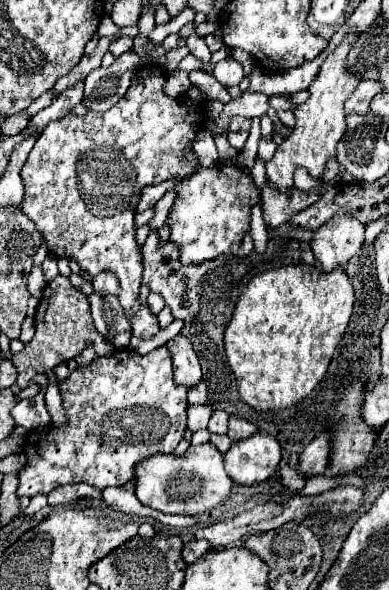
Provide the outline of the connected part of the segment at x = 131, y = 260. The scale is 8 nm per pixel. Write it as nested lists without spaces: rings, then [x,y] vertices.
[[[149,62],[143,64],[131,78],[131,86],[111,110],[107,112],[87,112],[85,116],[67,114],[61,120],[49,122],[41,136],[37,138],[27,162],[21,168],[21,178],[25,186],[21,210],[35,222],[41,232],[47,250],[55,256],[65,256],[77,260],[81,270],[99,274],[103,270],[113,270],[119,280],[119,304],[123,306],[129,322],[131,334],[137,338],[151,338],[159,332],[157,316],[147,304],[139,302],[139,284],[143,276],[141,252],[135,244],[135,208],[141,198],[141,190],[149,184],[161,184],[173,178],[185,178],[195,172],[195,164],[187,160],[185,150],[191,148],[197,132],[203,126],[201,102],[191,100],[187,94],[171,98],[163,92],[167,82],[167,72],[163,66]]]

